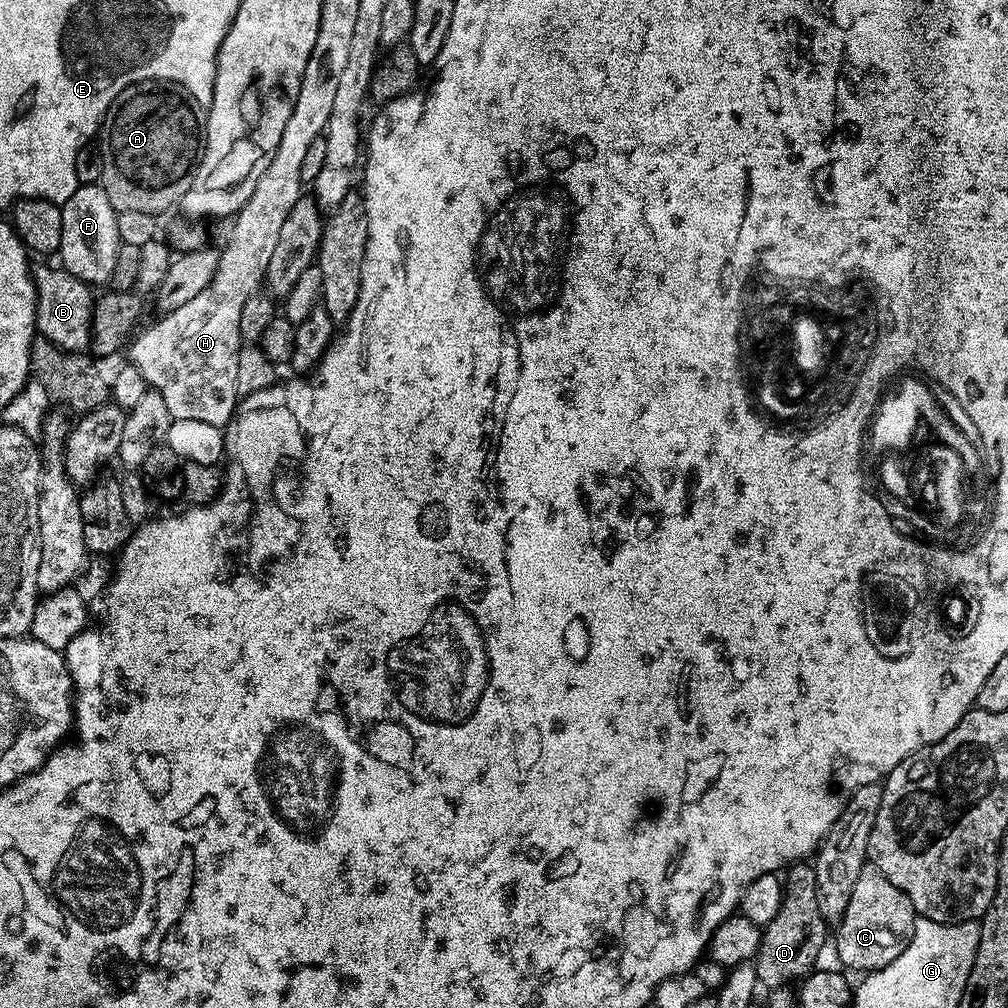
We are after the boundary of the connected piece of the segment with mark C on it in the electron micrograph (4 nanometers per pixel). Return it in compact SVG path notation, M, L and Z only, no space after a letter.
M871 862L864 864L832 940L840 966L847 971L856 970L859 974L884 969L909 944L917 919L909 896L898 890Z

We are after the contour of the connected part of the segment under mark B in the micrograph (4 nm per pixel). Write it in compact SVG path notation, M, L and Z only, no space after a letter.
M63 266L36 268L36 327L39 335L67 352L89 351L92 342L93 289L83 280L74 278Z

